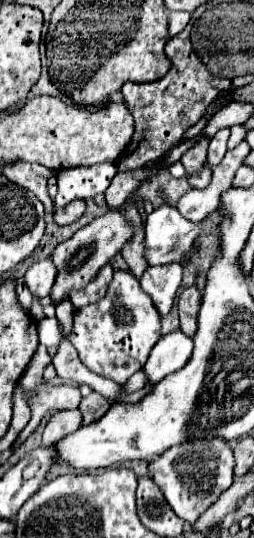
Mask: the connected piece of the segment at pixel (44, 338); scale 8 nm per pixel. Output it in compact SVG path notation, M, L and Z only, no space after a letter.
M43 318L37 322L37 334L39 334L39 344L43 346L57 346L61 340L61 330L57 324L57 318Z

